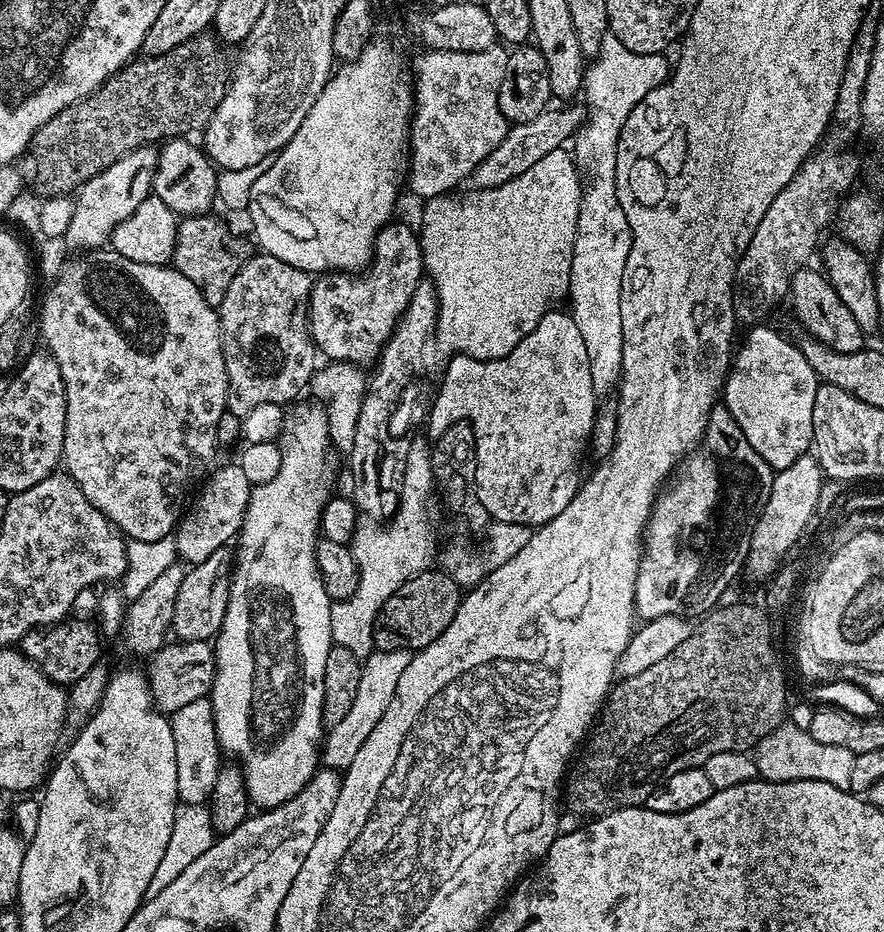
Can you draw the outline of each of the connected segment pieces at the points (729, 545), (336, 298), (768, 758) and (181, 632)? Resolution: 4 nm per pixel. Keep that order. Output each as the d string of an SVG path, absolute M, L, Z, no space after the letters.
M723 406L713 408L704 437L684 457L674 479L656 497L648 519L634 590L636 615L641 621L713 608L712 600L721 603L723 592L731 586L740 568L742 572L745 567L752 531L766 506L766 498L770 498L773 475L774 469L746 442L746 434L742 434L730 410Z
M389 222L376 235L372 263L363 272L325 272L313 279L308 299L308 328L317 349L323 355L325 352L329 361L375 365L410 298L414 298L414 290L418 290L425 275L420 238L413 225L411 228L396 223Z
M785 722L775 728L766 738L762 738L754 749L757 773L763 779L774 782L830 782L830 786L850 789L850 773L854 766L855 752L843 746L825 746L817 742L807 728L799 728L791 722Z
M225 546L214 550L206 562L191 565L178 586L178 596L174 598L171 631L177 641L207 640L211 641L218 633L226 616L228 601L228 582L232 578L234 552Z

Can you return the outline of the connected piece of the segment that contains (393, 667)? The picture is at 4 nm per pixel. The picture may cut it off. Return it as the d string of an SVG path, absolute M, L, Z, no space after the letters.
M408 650L399 652L377 652L363 661L360 677L358 678L358 690L350 710L346 710L346 718L342 722L331 725L330 731L325 735L322 741L322 764L326 768L335 768L337 770L346 770L350 762L354 762L354 754L362 750L362 742L370 738L370 730L378 726L378 718L386 714L386 706L390 698L394 698L394 690L398 686L398 678L410 666L413 653Z

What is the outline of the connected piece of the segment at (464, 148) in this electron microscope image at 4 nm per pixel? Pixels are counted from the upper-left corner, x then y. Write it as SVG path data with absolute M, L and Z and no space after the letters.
M493 46L477 52L423 53L416 60L416 84L414 83L414 107L410 129L410 151L406 156L406 188L416 196L431 198L451 193L455 184L469 179L482 158L494 150L506 138L510 121L498 106L498 94L506 70L508 52Z

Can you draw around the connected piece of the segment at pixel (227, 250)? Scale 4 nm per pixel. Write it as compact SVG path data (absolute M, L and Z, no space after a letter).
M212 214L186 216L177 223L171 263L179 272L186 274L194 286L198 286L211 308L219 309L226 290L230 290L230 282L234 282L238 270L248 259L250 249L238 237L232 236L231 230L222 221L214 217Z

